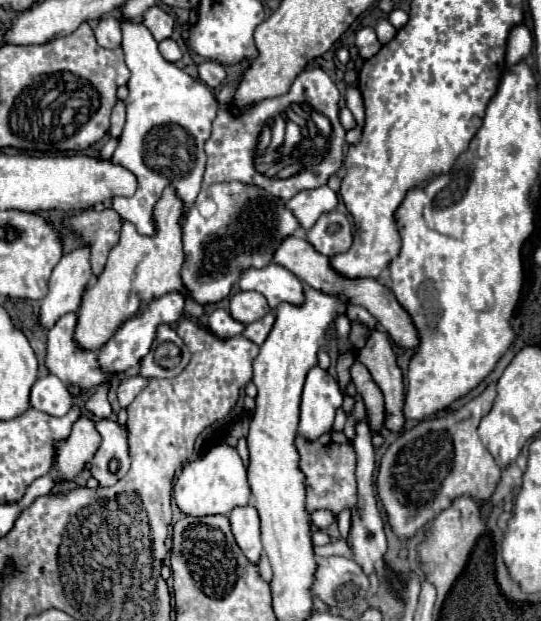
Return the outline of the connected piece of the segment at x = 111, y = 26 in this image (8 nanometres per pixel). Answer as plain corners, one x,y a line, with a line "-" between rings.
101,18
95,28
95,36
99,46
103,48
119,48
121,46
121,26
115,18

